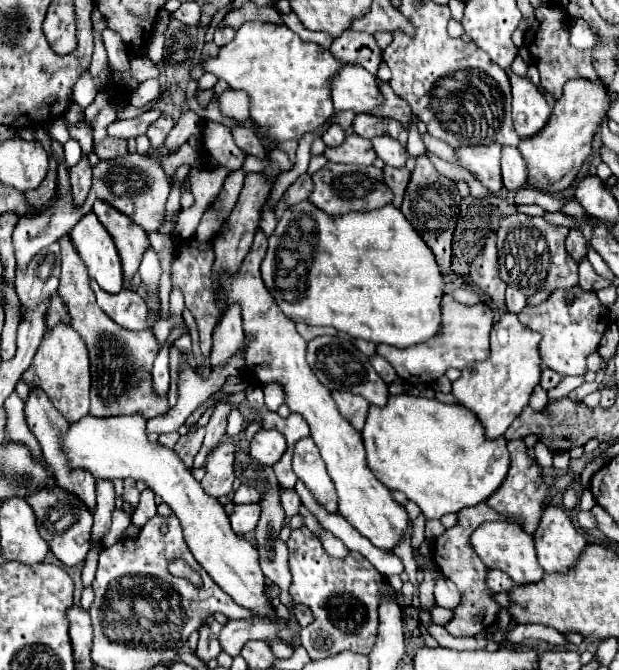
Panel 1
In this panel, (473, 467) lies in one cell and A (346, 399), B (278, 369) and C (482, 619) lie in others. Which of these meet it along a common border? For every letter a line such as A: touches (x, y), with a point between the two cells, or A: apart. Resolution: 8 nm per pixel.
A: touches (365, 418)
B: touches (367, 464)
C: touches (470, 505)

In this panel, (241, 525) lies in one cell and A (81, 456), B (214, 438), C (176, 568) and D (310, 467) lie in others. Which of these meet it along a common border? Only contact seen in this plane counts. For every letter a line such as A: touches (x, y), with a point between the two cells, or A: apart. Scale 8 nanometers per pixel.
A: touches (232, 529)
B: apart
C: apart
D: apart

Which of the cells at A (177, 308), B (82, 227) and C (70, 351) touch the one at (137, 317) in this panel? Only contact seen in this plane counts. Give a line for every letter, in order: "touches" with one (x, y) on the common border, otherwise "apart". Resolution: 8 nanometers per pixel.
A: apart
B: touches (104, 289)
C: apart

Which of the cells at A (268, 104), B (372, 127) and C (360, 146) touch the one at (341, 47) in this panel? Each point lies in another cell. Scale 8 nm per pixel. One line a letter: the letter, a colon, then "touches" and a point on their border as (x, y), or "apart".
A: touches (334, 55)
B: apart
C: apart

